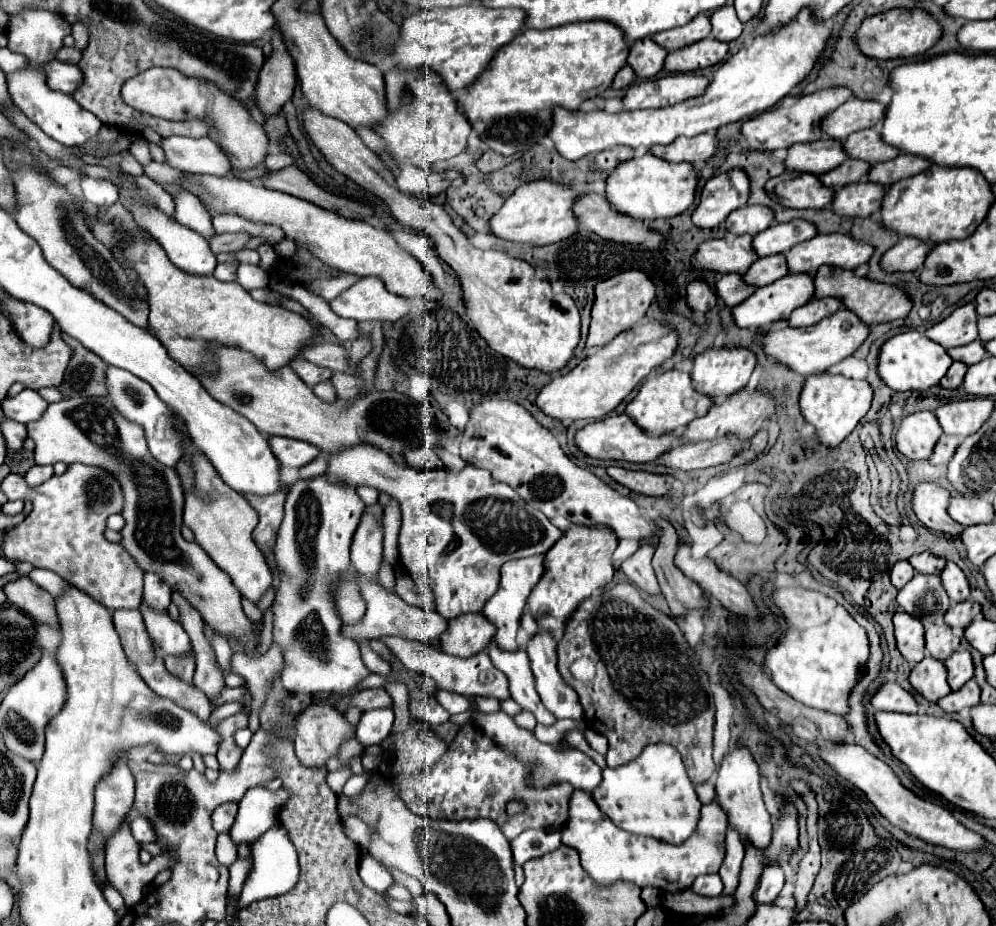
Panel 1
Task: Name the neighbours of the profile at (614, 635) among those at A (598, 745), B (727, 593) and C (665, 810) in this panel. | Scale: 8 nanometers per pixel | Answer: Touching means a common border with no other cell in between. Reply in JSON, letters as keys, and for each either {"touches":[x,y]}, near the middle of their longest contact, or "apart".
{"A":{"touches":[602,735]},"B":"apart","C":{"touches":[659,742]}}

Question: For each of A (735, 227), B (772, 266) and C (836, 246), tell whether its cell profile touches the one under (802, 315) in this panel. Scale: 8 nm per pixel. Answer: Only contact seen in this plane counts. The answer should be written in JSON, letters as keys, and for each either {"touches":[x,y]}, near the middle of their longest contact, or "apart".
{"A":"apart","B":"apart","C":"apart"}

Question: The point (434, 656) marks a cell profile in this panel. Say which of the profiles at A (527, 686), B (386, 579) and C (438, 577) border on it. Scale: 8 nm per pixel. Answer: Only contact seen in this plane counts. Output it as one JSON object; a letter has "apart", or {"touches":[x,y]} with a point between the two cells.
{"A":{"touches":[500,671]},"B":"apart","C":"apart"}

